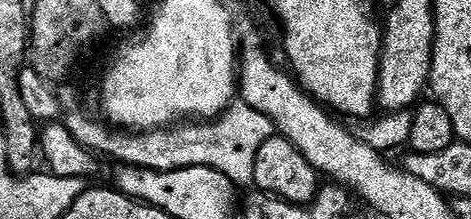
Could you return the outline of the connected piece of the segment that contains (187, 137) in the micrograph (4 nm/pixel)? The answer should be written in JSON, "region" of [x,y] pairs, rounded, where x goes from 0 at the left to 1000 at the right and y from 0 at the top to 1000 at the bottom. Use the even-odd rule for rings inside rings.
{"region":[[[170,457],[130,502],[134,566],[174,667],[248,726],[255,749],[329,781],[380,776],[406,758],[444,758],[473,790],[503,854],[531,849],[541,817],[544,717],[554,653],[582,621],[577,553],[524,479],[495,479],[456,548],[429,562],[389,562],[361,589],[276,607],[236,584],[189,534]]]}

